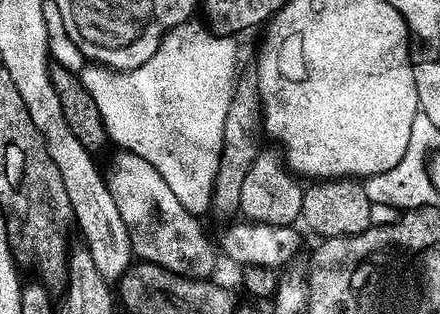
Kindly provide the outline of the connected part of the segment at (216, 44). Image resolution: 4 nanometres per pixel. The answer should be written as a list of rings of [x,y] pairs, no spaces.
[[[189,22],[183,24],[168,33],[154,58],[151,59],[150,62],[146,62],[145,66],[139,67],[138,70],[118,72],[115,69],[105,68],[103,65],[90,64],[81,72],[80,77],[83,85],[87,88],[87,92],[91,94],[91,97],[94,98],[94,102],[97,103],[98,110],[102,112],[104,124],[107,126],[111,141],[114,144],[120,144],[119,147],[122,147],[125,151],[133,152],[150,162],[150,164],[160,172],[168,185],[172,187],[174,195],[179,198],[182,206],[192,214],[202,216],[206,210],[208,212],[211,209],[212,205],[212,197],[214,196],[217,174],[221,166],[221,156],[223,156],[223,147],[225,145],[225,126],[230,106],[236,92],[237,80],[240,75],[240,67],[238,68],[240,54],[236,44],[238,42],[233,37],[223,37],[213,32],[207,25],[196,23],[197,22]]]

